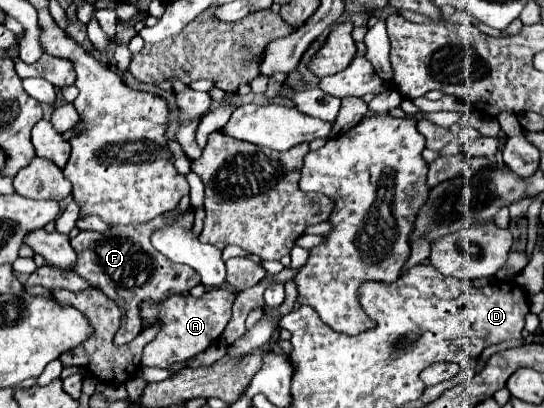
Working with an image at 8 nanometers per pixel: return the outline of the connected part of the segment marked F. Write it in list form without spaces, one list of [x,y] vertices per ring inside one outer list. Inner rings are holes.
[[[188,210],[176,218],[164,218],[158,216],[146,224],[138,226],[116,226],[110,232],[110,238],[100,232],[80,232],[76,238],[72,238],[72,248],[78,252],[78,262],[74,266],[76,274],[80,274],[86,282],[92,284],[92,288],[102,290],[106,296],[114,298],[114,302],[124,310],[120,330],[116,332],[114,344],[124,346],[136,338],[136,334],[142,330],[142,318],[140,318],[140,304],[146,300],[162,300],[172,294],[182,294],[200,284],[200,276],[184,264],[168,262],[164,254],[160,254],[152,242],[150,236],[160,230],[160,226],[180,226],[190,228],[194,224],[194,212]]]

